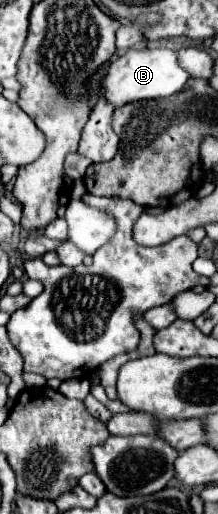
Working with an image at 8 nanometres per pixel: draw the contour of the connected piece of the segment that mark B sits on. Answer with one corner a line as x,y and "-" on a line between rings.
144,47
144,49
128,49
122,57
112,61
108,65
106,77
100,85
104,85
106,99
114,105
126,105
140,99
162,99
178,93
186,81
190,79
190,73
178,63
178,51
168,47

